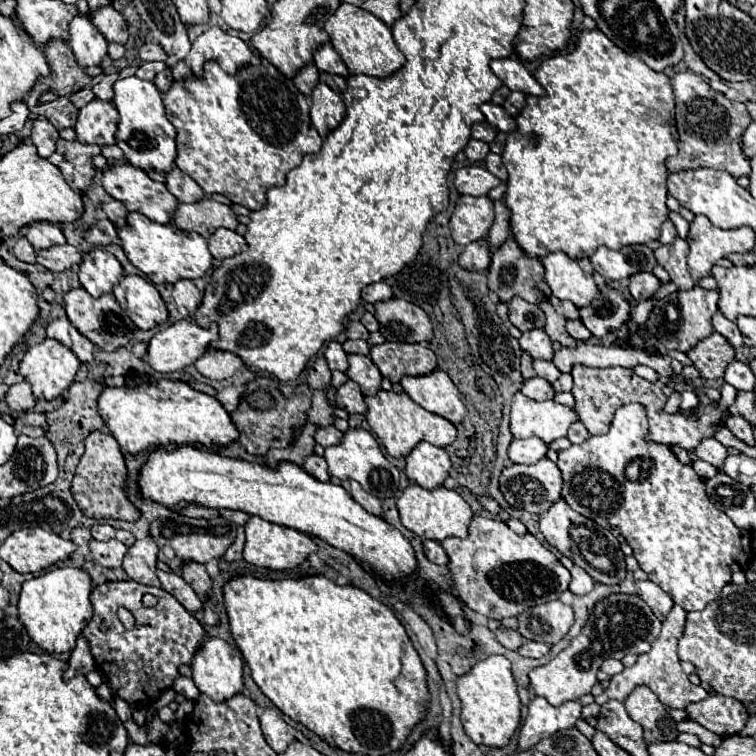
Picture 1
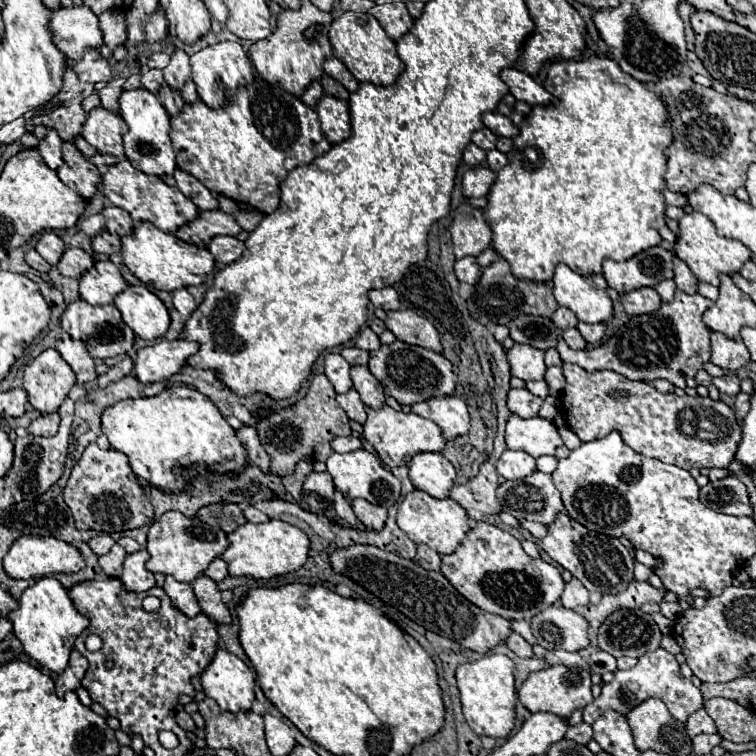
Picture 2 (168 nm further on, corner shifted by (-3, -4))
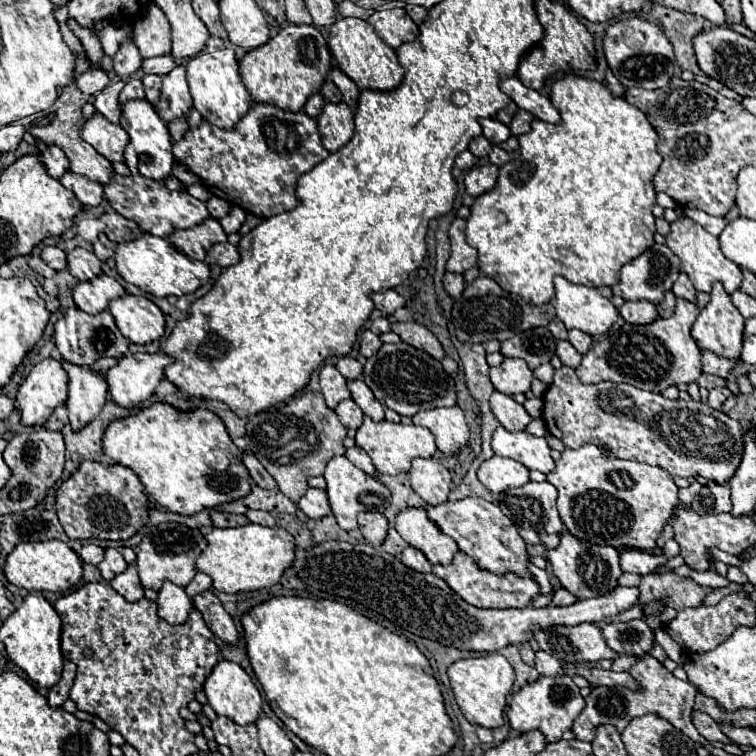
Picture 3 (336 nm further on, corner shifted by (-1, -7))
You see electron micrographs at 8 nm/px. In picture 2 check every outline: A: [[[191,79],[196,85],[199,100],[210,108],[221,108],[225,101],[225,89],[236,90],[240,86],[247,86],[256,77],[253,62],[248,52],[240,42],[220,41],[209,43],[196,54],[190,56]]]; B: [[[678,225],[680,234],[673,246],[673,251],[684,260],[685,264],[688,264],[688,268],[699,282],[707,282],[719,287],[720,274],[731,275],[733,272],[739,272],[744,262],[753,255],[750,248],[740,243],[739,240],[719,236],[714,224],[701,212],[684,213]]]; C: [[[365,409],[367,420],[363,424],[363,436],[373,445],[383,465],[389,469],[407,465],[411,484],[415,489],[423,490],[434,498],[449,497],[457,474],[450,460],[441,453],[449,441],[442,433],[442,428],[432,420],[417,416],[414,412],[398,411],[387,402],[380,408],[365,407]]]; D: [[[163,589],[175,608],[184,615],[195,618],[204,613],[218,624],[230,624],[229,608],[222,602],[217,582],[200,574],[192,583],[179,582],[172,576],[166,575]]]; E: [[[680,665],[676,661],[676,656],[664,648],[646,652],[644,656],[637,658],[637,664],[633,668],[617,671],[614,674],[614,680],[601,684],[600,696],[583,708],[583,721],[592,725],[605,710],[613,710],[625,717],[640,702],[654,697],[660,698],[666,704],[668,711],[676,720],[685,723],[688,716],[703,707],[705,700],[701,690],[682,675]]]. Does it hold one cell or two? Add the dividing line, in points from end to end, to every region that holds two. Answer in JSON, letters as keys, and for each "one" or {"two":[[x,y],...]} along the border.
{"A":"one","B":"one","C":{"two":[[440,452],[419,451],[409,460],[408,464]]},"D":{"two":[[191,583],[191,590],[202,612]]},"E":"one"}

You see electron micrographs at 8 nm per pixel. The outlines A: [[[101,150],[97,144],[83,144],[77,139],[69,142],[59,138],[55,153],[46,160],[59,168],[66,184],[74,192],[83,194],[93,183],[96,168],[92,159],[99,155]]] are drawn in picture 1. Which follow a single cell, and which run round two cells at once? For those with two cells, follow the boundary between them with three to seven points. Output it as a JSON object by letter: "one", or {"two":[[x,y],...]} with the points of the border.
{"A":"one"}

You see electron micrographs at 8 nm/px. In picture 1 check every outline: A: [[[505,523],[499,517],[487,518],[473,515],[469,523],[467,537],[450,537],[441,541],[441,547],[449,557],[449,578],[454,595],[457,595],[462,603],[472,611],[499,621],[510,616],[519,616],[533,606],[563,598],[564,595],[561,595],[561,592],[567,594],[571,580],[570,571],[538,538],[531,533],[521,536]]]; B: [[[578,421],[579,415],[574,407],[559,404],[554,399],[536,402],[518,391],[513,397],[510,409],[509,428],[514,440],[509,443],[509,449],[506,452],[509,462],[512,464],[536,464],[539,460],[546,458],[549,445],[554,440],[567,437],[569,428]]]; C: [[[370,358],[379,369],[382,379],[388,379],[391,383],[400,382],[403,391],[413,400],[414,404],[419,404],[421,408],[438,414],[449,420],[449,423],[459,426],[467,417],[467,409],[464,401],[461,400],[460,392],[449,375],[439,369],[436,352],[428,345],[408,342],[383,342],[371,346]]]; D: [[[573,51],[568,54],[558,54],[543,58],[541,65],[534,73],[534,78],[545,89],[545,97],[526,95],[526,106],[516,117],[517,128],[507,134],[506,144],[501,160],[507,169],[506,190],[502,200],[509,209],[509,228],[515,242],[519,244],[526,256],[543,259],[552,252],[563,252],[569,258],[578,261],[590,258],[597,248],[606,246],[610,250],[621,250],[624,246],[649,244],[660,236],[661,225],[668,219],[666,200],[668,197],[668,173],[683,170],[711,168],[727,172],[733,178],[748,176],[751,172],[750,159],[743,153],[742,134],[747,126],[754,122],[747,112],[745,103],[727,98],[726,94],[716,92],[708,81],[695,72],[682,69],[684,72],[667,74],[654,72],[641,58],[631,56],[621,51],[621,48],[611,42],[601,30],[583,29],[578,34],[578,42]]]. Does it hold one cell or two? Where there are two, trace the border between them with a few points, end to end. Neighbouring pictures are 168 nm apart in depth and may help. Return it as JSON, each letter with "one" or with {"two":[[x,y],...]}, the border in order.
{"A":"one","B":{"two":[[514,439],[536,436],[548,445]]},"C":{"two":[[438,369],[426,375],[405,375],[399,381]]},"D":{"two":[[669,74],[674,96],[673,118],[678,144],[676,152],[664,161],[668,172]]}}

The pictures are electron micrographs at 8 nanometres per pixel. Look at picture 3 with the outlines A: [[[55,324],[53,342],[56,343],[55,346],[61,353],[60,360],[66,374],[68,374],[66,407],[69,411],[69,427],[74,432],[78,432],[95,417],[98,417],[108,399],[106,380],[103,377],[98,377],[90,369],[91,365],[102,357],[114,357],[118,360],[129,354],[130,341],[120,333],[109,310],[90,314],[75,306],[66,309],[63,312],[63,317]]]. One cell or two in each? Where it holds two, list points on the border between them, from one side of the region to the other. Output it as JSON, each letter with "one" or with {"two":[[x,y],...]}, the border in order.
{"A":{"two":[[61,361],[65,360],[89,368]]}}

